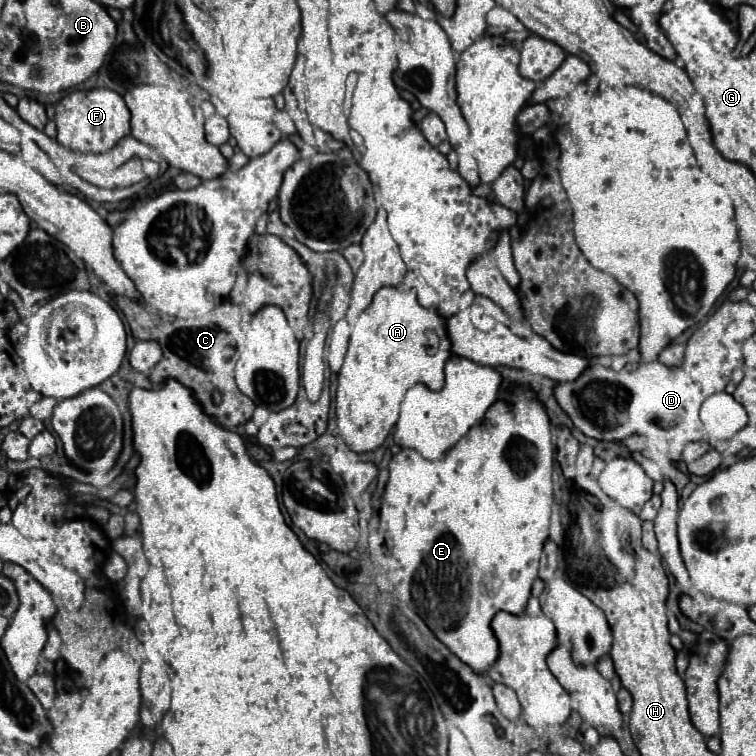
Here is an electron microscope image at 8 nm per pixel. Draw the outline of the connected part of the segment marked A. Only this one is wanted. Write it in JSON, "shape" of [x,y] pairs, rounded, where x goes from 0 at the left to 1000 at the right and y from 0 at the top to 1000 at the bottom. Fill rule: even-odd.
{"shape":[[[525,378],[499,384],[491,402],[472,418],[462,463],[446,500],[446,563],[462,593],[485,598],[504,590],[525,558],[536,519],[546,513],[546,508],[562,508],[567,516],[586,513],[586,487],[597,474],[589,429],[591,423],[575,407],[554,405],[549,384],[530,384]],[[575,434],[581,434],[581,442]],[[560,450],[565,471],[560,468]]]}

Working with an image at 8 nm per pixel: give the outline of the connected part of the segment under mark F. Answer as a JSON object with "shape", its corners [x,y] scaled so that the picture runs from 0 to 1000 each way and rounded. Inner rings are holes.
{"shape":[[[147,116],[123,119],[97,119],[73,138],[73,164],[75,188],[86,196],[104,201],[136,201],[152,193],[163,180],[171,177],[171,151],[168,140]]]}

